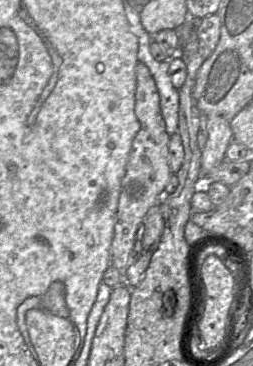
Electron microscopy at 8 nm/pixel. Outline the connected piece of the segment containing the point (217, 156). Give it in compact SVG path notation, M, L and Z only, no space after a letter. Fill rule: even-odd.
M221 116L204 117L203 123L208 132L208 138L201 152L201 170L210 172L224 160L226 150L233 140L233 133L230 121Z

